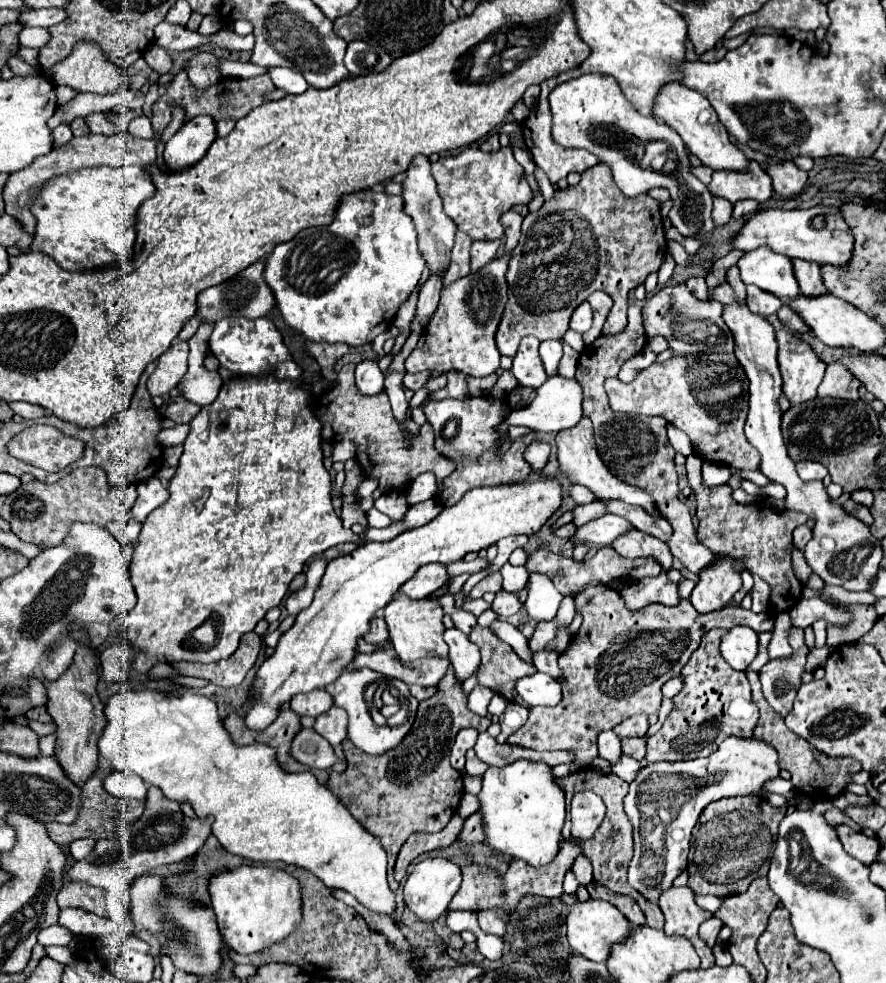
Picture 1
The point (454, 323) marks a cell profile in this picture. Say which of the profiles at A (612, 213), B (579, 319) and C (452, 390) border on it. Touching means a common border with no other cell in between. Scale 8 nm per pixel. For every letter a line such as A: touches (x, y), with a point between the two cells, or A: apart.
A: touches (507, 289)
B: apart
C: touches (457, 371)

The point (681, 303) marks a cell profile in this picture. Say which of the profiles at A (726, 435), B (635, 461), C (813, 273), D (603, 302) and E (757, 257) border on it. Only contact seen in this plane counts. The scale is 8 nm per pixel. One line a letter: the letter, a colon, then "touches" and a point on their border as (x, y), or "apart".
A: touches (704, 353)
B: touches (642, 322)
C: apart
D: apart
E: apart

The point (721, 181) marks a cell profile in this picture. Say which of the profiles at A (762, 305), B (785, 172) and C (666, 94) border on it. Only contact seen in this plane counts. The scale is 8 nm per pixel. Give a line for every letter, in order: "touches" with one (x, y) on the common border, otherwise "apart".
A: apart
B: touches (770, 179)
C: touches (733, 170)

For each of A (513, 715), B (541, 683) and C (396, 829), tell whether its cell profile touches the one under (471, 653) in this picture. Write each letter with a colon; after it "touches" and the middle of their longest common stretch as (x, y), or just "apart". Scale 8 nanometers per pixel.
A: apart
B: apart
C: touches (454, 674)

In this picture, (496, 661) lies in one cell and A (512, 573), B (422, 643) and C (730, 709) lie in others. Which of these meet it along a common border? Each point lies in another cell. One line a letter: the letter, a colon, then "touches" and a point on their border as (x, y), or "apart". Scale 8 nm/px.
A: apart
B: apart
C: apart

